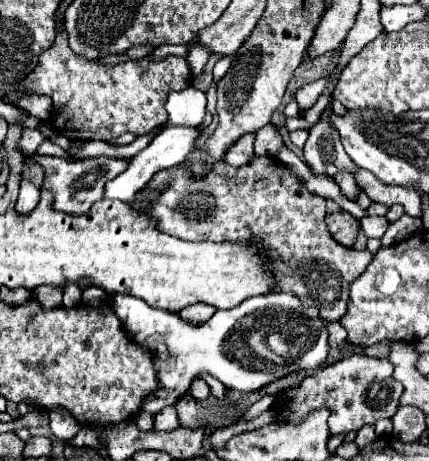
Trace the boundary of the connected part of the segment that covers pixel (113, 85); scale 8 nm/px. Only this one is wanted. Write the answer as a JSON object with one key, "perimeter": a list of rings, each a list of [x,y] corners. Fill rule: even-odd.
{"perimeter":[[[57,36],[55,44],[39,56],[39,66],[31,72],[31,76],[23,82],[21,88],[31,90],[35,94],[47,94],[53,98],[53,124],[57,132],[71,140],[113,140],[125,132],[147,134],[153,128],[167,122],[167,94],[169,90],[183,90],[191,84],[191,72],[187,68],[187,60],[179,56],[169,56],[161,62],[153,60],[129,60],[117,66],[101,66],[99,62],[91,62],[87,58],[79,58],[67,46],[67,36]]]}

